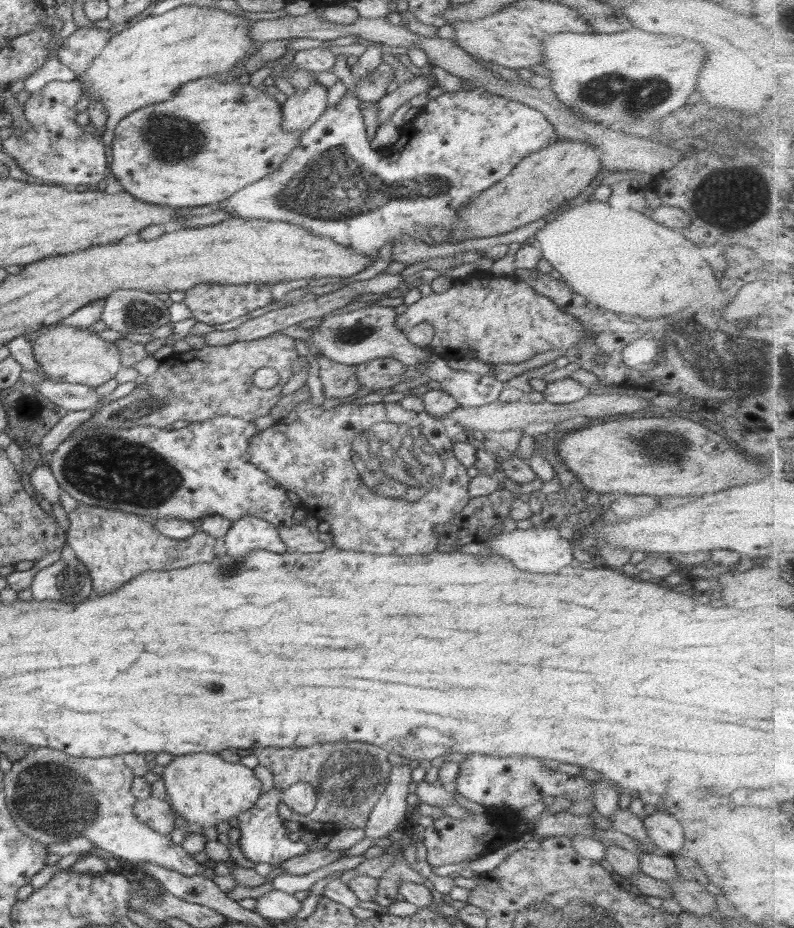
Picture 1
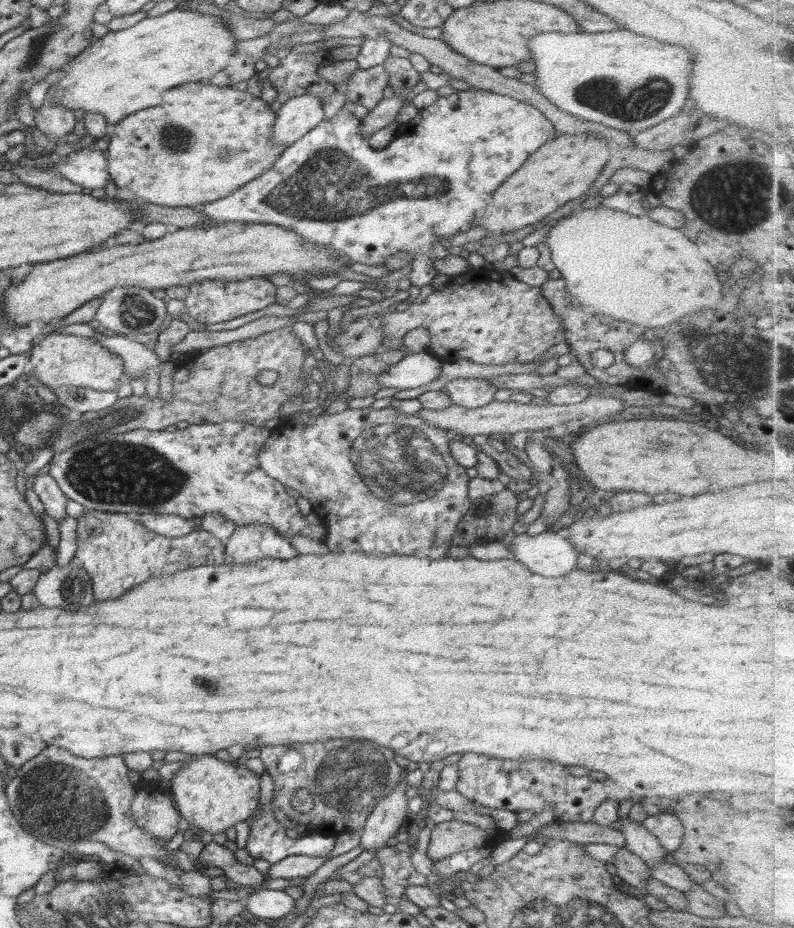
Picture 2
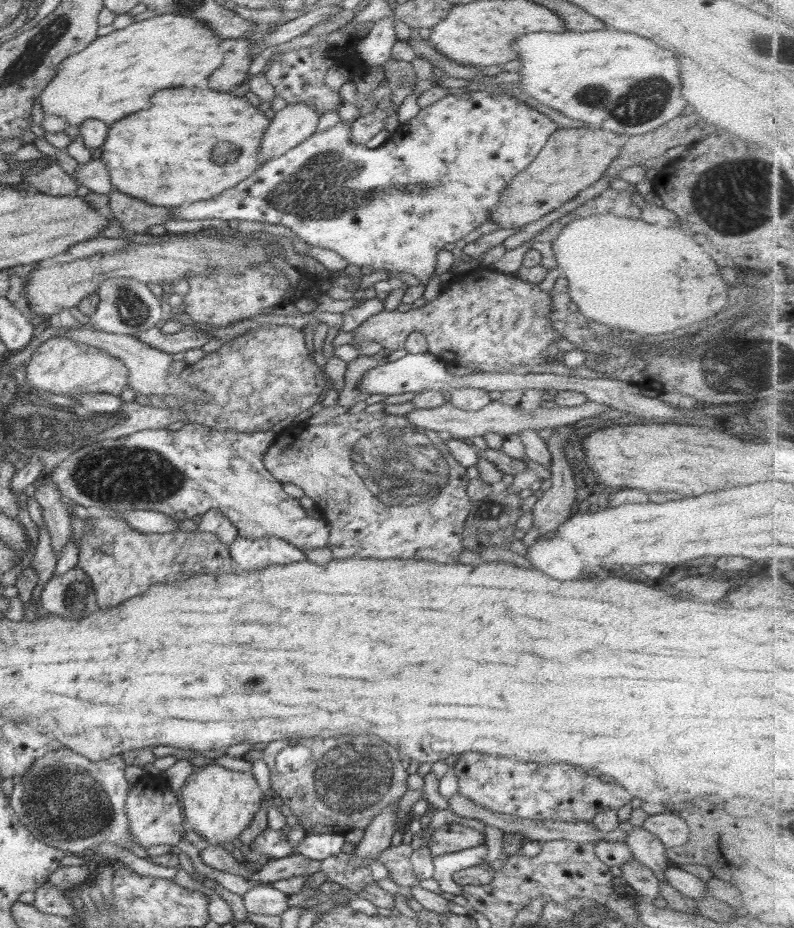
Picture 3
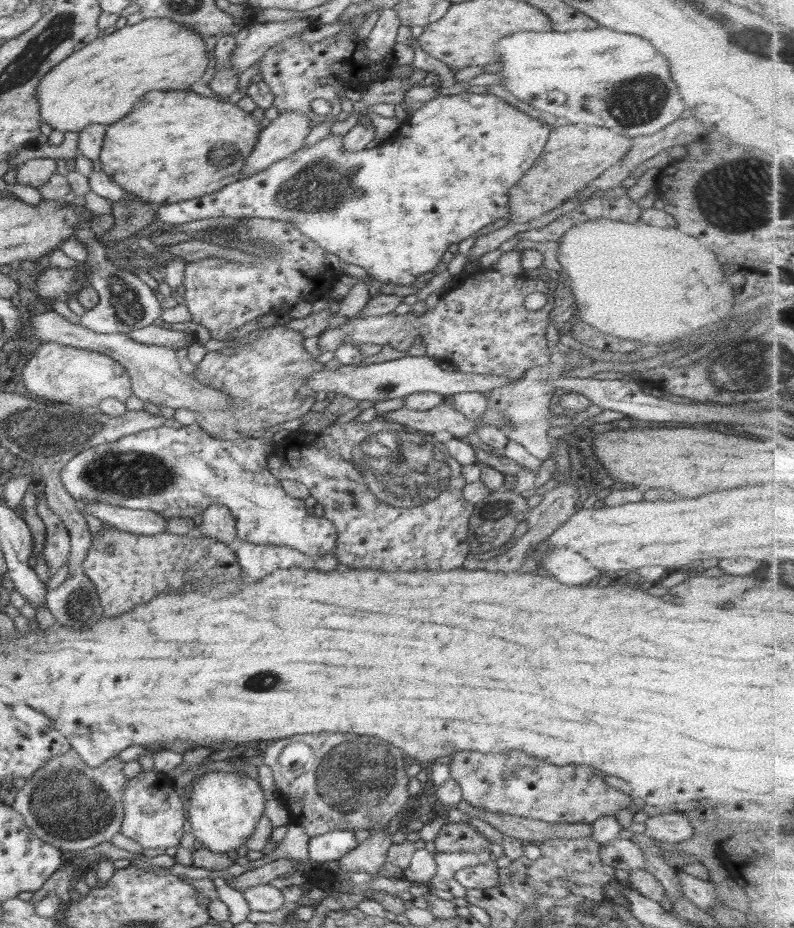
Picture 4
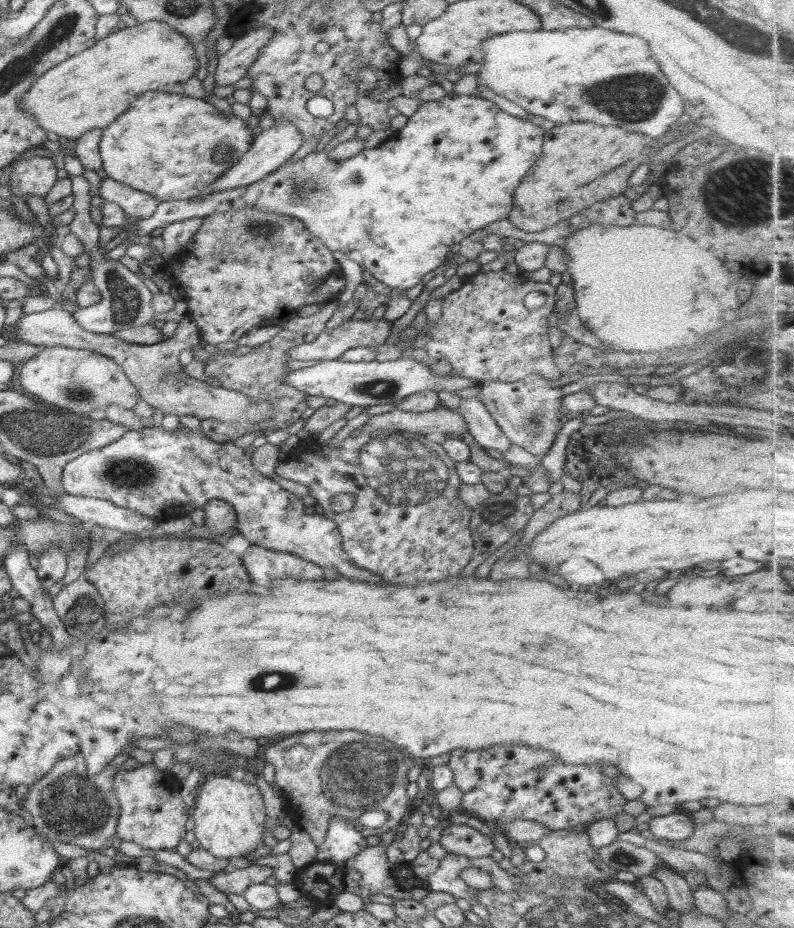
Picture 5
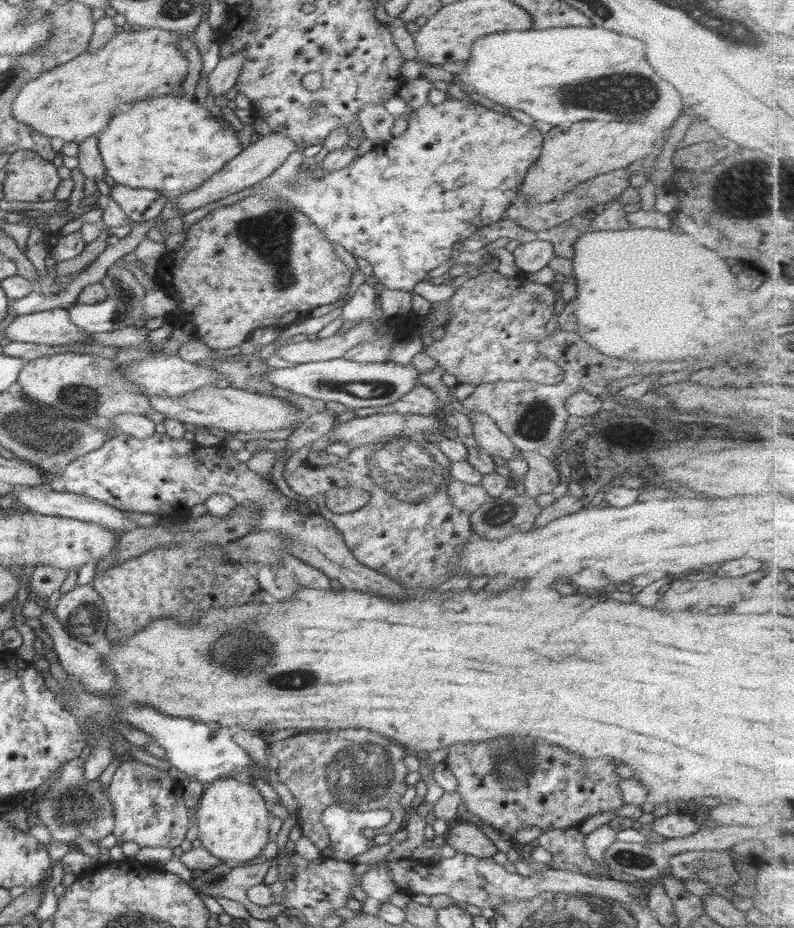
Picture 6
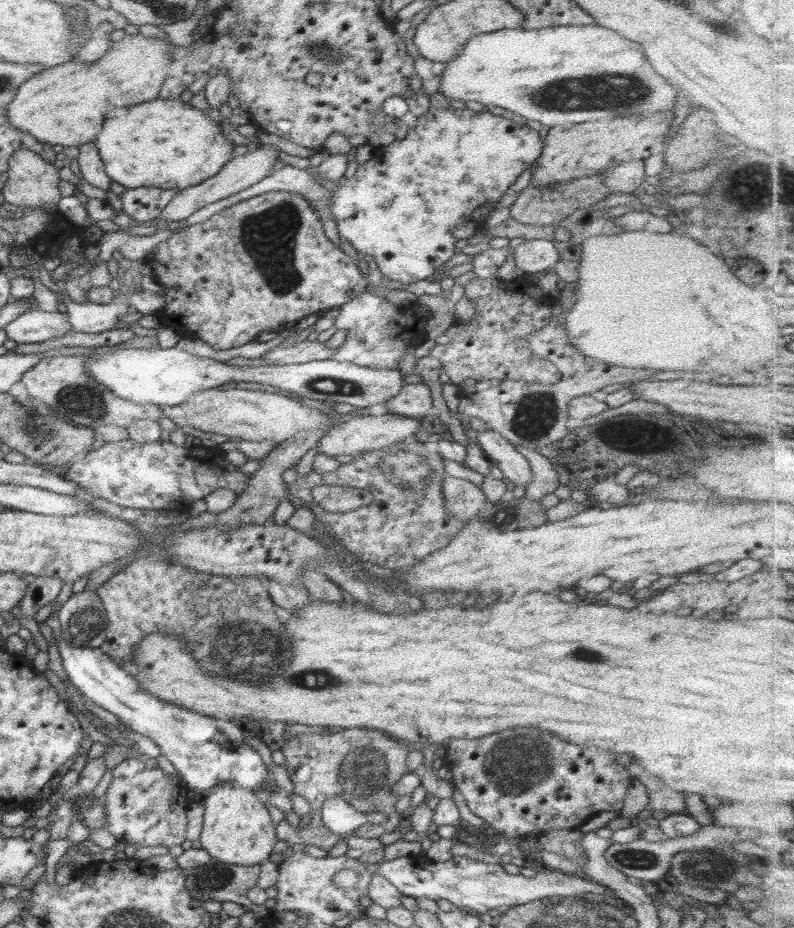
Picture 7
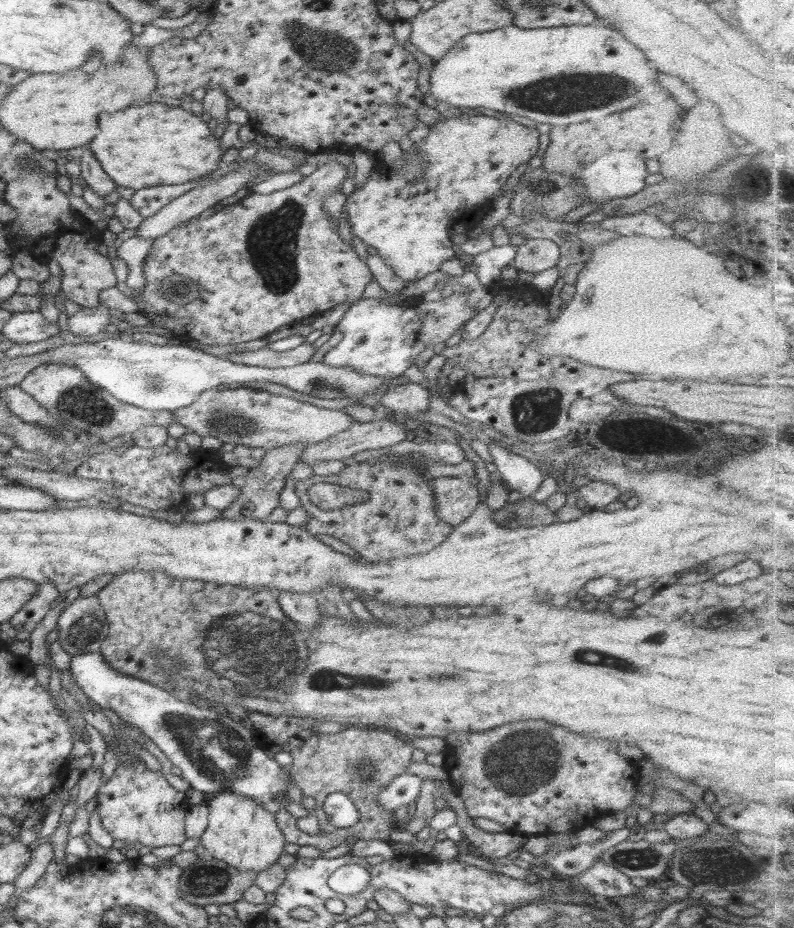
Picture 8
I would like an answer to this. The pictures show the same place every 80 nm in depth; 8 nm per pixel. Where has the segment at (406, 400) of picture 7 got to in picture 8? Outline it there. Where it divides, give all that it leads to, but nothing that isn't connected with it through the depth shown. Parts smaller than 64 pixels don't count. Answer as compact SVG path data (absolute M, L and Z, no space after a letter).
M412 382L390 387L388 392L380 394L379 400L390 411L403 415L424 412L431 404L427 388Z

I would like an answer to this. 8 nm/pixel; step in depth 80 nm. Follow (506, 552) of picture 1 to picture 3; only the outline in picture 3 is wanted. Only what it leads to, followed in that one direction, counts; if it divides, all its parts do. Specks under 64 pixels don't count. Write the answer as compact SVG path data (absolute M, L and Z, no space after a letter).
M542 535L527 548L528 560L542 570L544 574L558 580L574 580L582 576L582 570L589 568L582 562L572 543L556 538L554 535Z

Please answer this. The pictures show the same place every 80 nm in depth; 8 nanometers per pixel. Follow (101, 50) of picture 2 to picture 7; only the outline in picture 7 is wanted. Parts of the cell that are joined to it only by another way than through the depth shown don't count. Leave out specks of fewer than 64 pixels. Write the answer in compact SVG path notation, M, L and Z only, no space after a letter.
M124 35L115 45L108 49L100 62L90 64L82 62L66 62L50 70L44 70L24 82L16 91L12 102L6 107L8 124L20 132L24 132L36 142L48 146L60 145L62 147L80 147L92 143L96 134L102 130L104 114L116 106L132 106L136 102L146 102L158 97L160 88L170 75L172 69L171 42L164 39L136 35Z

